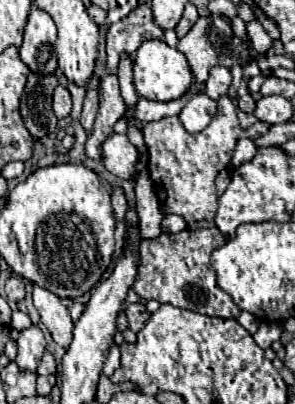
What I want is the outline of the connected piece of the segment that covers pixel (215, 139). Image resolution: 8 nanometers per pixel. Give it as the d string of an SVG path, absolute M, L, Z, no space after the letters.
M227 96L219 98L219 114L211 120L211 124L190 135L185 131L179 118L161 118L155 122L147 122L141 132L147 144L149 162L147 172L153 182L153 190L159 198L163 214L177 214L185 218L187 224L199 220L213 220L219 208L219 194L215 188L215 178L221 170L225 170L231 162L237 140L241 138L259 138L269 132L267 122L255 122L247 130L239 126L237 112Z

